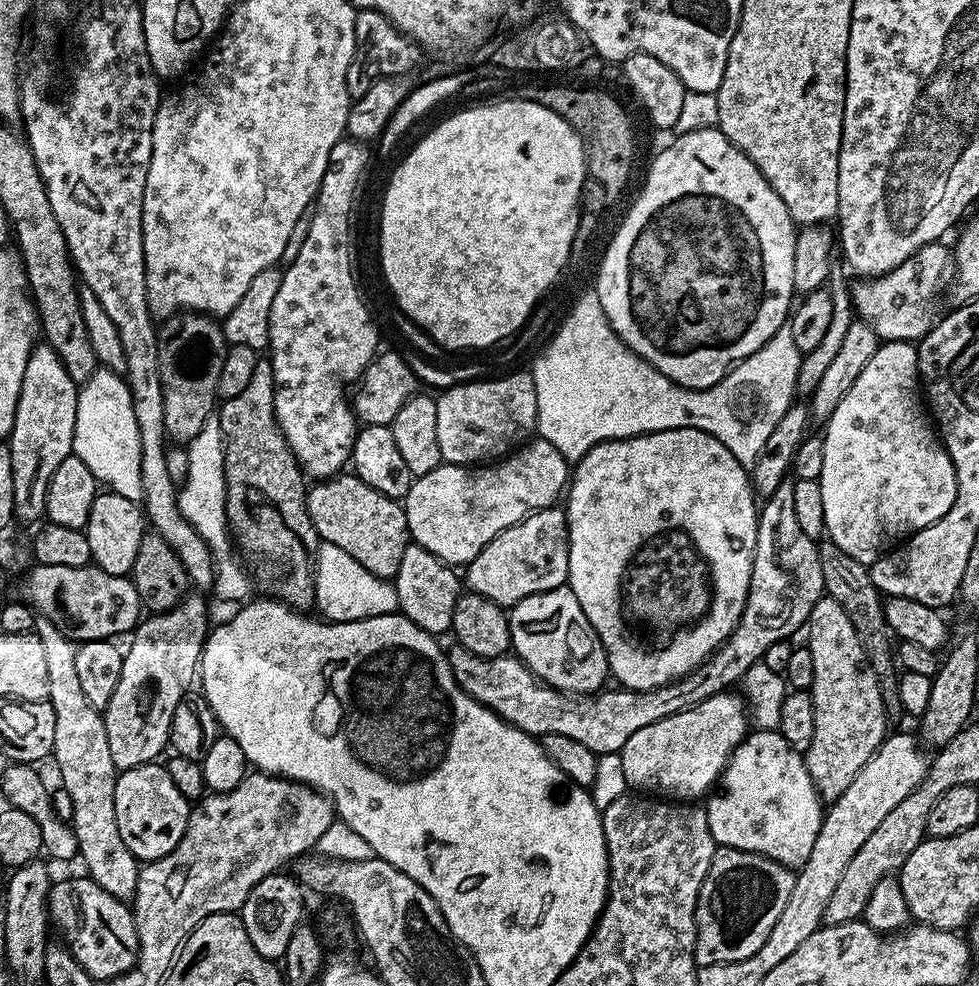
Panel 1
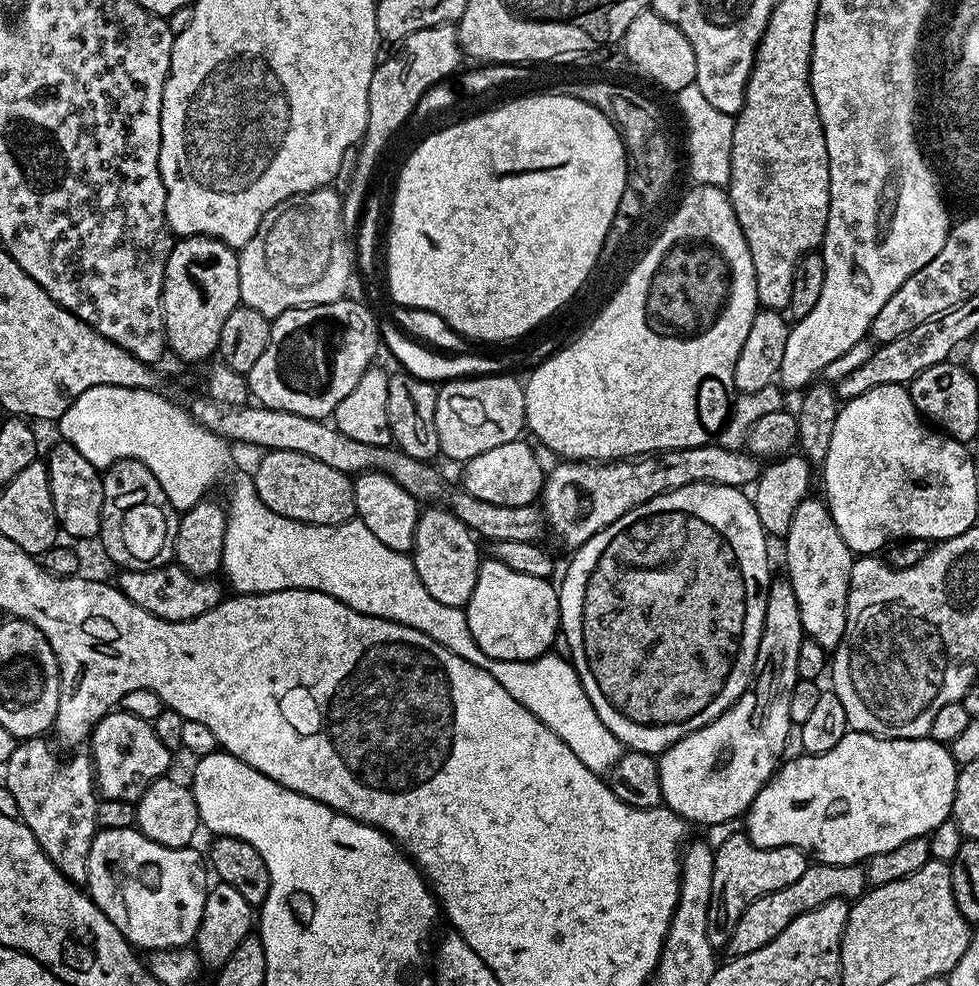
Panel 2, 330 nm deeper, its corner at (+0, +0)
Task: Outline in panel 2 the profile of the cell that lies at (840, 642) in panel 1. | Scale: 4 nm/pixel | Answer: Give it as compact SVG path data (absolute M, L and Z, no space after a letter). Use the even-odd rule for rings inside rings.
M823 499L804 500L794 514L794 522L790 522L790 530L783 537L782 544L784 564L788 567L786 579L794 586L794 598L798 598L798 614L802 618L804 635L825 650L835 650L846 630L848 587L854 554L832 520L827 503Z

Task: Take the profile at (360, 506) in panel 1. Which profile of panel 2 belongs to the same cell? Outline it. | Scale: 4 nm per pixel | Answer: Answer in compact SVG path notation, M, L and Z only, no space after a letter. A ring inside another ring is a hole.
M268 450L261 456L264 457L254 471L256 493L274 514L307 524L345 524L356 516L354 480L349 473L333 470L318 458L294 450Z

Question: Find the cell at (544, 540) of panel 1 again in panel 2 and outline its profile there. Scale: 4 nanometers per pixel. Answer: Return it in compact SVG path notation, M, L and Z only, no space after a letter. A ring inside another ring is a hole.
M719 442L689 448L666 448L663 452L641 456L637 460L564 460L558 462L544 478L542 511L546 528L568 550L575 550L606 526L618 522L622 514L670 490L691 484L717 484L744 490L755 485L761 467L761 461L747 451L726 448Z

